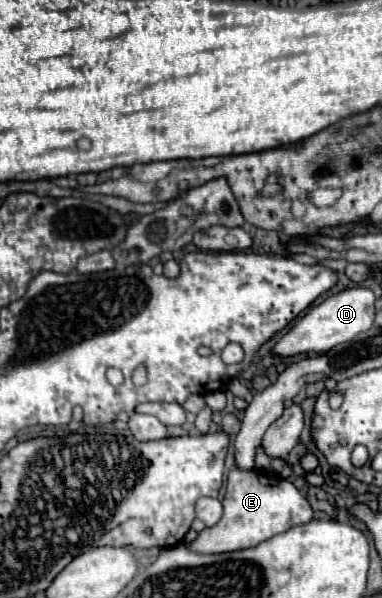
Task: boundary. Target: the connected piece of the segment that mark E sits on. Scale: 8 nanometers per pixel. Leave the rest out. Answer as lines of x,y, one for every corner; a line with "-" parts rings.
233,470
229,472
227,480
227,494
223,500
223,518
213,526
199,532
197,540
187,544
193,552
235,552
241,548
257,546
277,534
287,532
297,524
307,524
313,520
313,508
309,500
285,478
265,476
265,472
243,472

